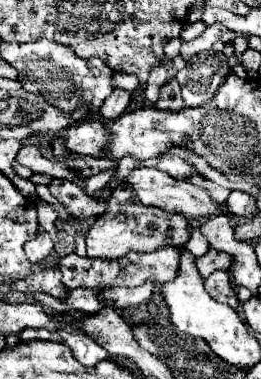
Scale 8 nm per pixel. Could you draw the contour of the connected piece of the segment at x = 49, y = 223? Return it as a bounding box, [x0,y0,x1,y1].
[37,202,59,242]

